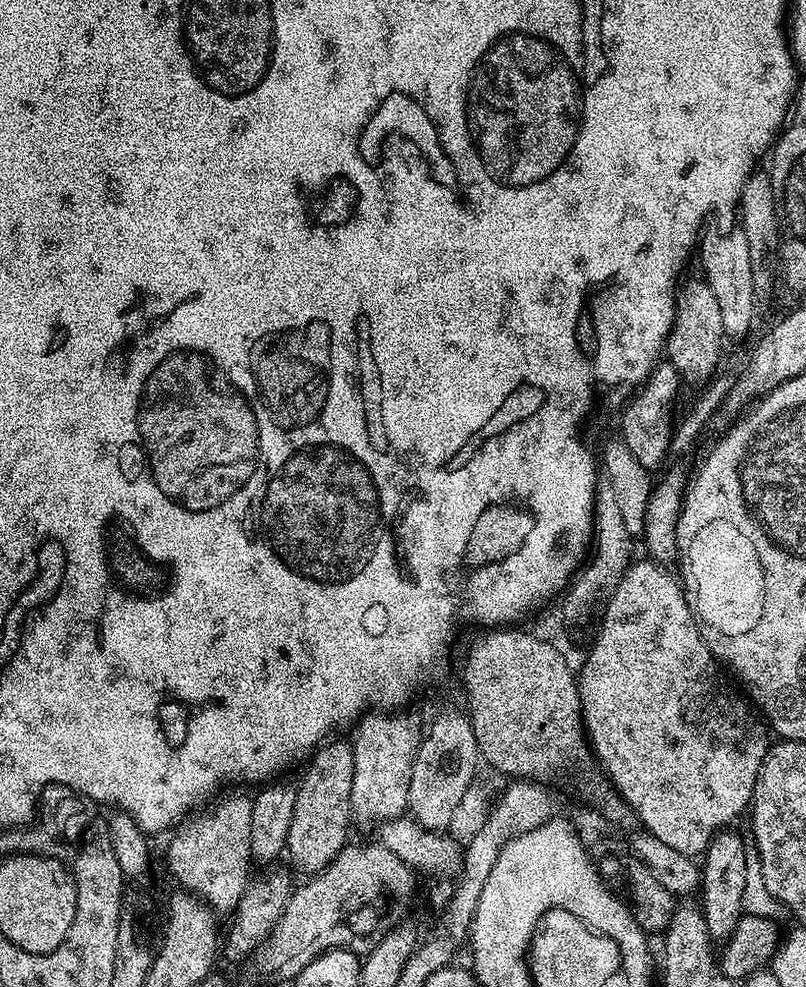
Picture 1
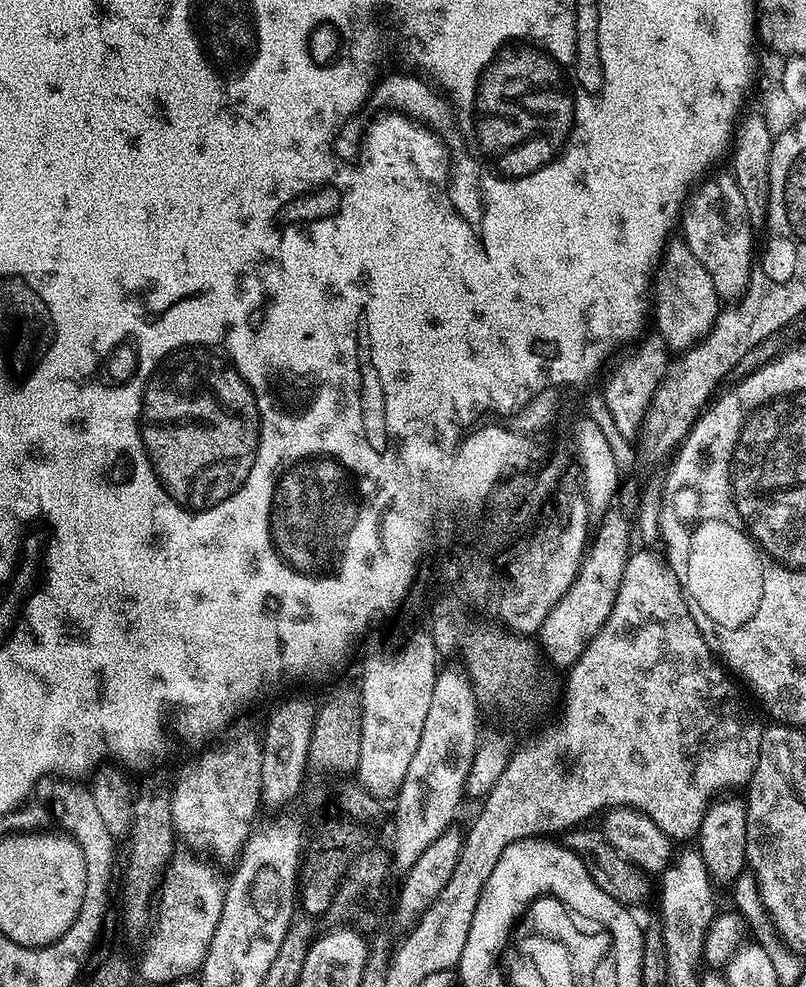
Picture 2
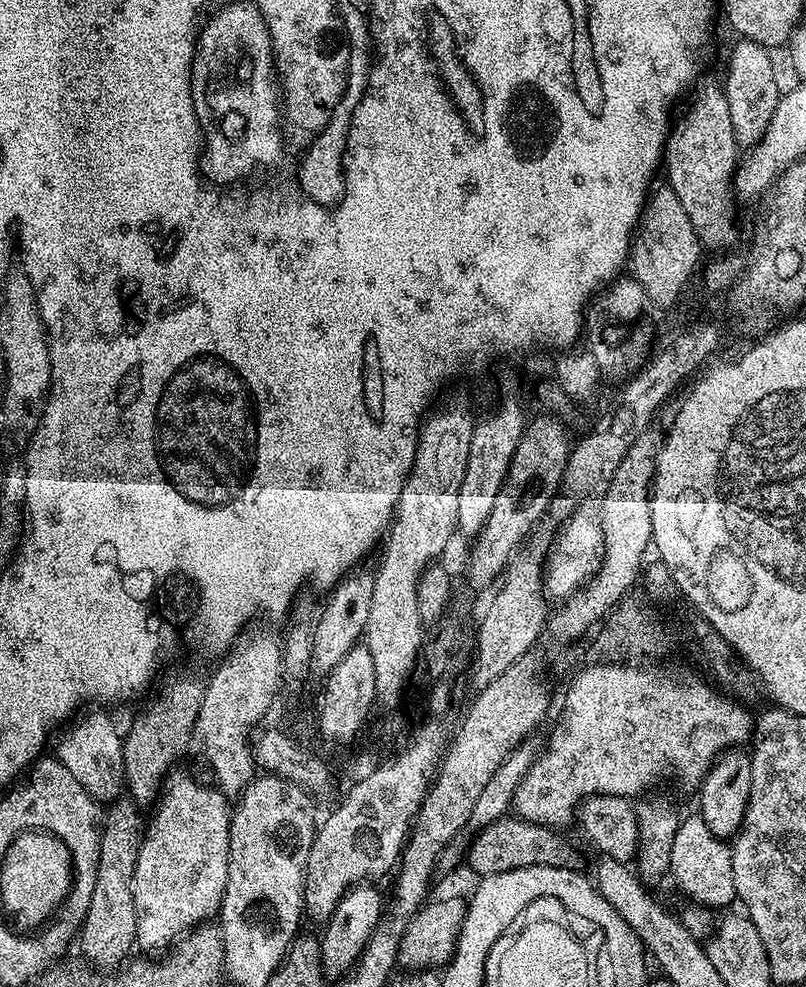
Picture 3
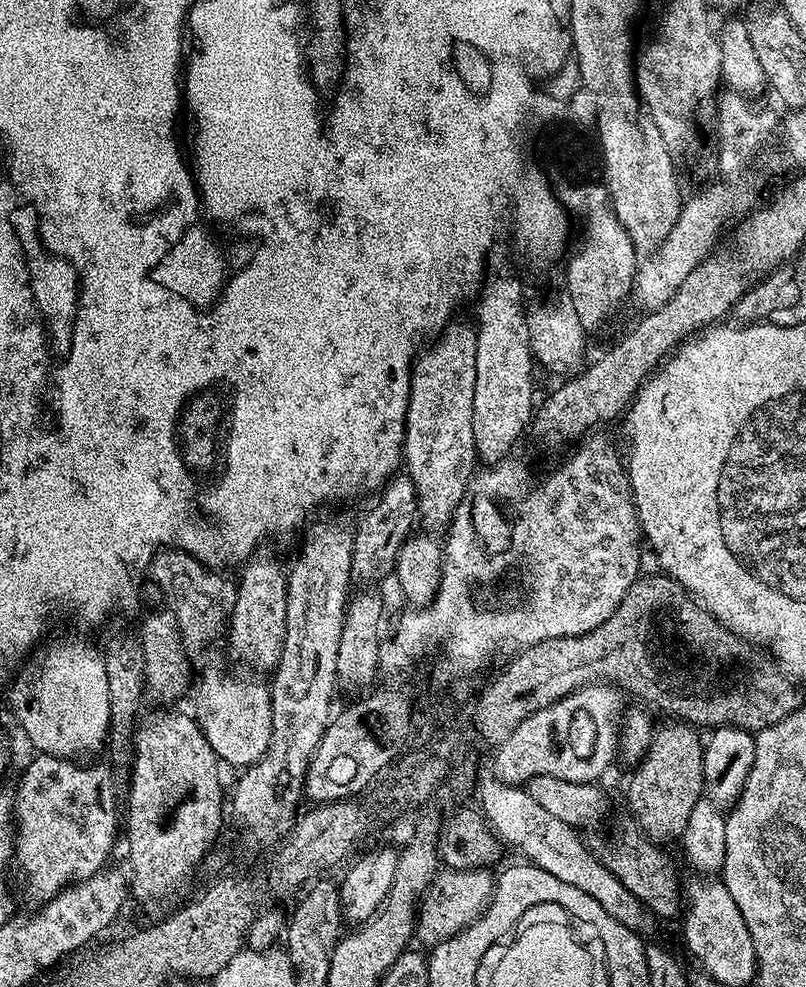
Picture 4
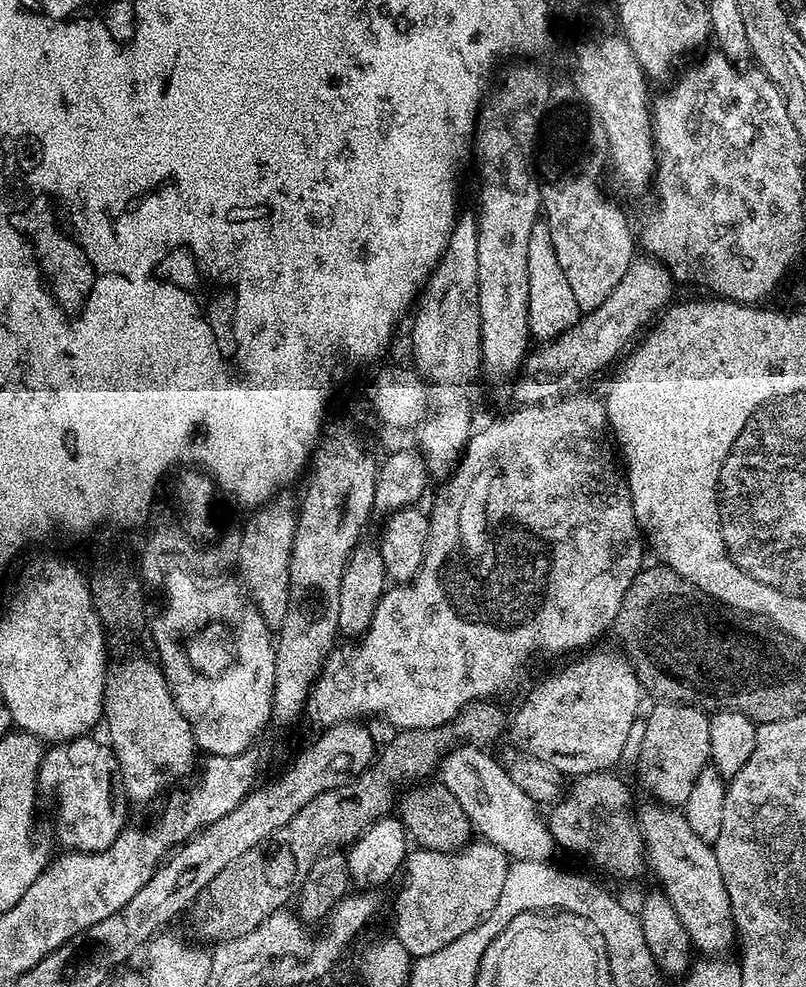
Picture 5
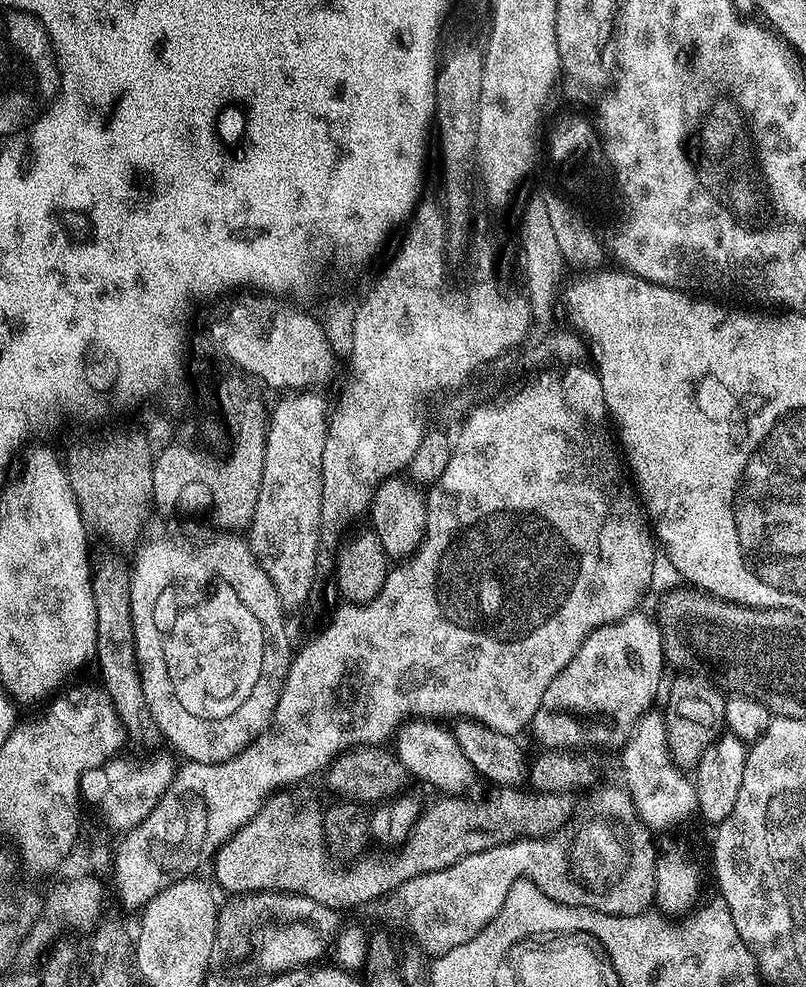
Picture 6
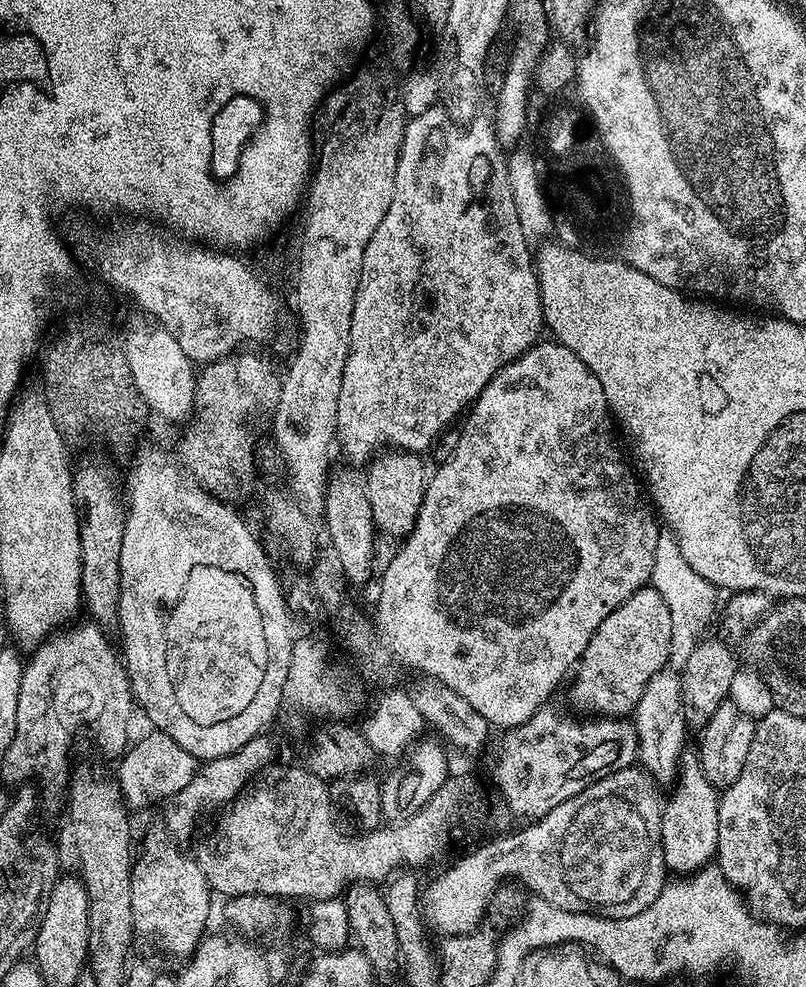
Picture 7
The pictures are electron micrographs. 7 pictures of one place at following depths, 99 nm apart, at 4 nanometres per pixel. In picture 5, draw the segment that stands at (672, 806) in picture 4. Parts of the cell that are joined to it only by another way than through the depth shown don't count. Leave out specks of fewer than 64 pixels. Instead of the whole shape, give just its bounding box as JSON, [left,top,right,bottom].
[640,700,712,806]

